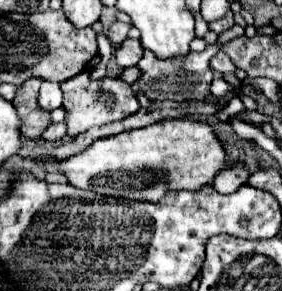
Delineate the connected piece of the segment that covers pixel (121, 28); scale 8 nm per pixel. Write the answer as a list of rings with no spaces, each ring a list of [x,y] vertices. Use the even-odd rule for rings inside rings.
[[[114,22],[114,24],[110,26],[110,30],[108,30],[108,40],[112,42],[112,46],[116,46],[116,44],[124,42],[124,40],[126,40],[126,36],[128,36],[128,30],[130,30],[130,24]]]

